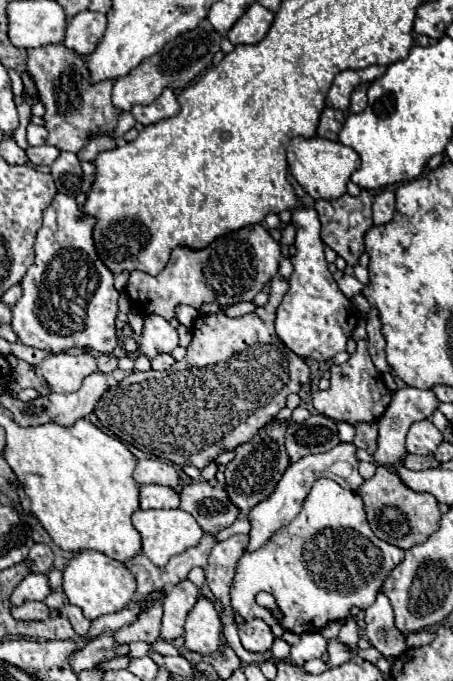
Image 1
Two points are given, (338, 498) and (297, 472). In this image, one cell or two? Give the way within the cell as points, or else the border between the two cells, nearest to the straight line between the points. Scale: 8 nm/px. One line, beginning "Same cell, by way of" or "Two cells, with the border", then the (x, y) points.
Two cells, with the border (264, 545), (278, 529), (285, 527), (298, 516), (308, 493), (311, 491), (312, 485), (318, 479), (324, 477), (333, 479), (344, 489), (356, 492)

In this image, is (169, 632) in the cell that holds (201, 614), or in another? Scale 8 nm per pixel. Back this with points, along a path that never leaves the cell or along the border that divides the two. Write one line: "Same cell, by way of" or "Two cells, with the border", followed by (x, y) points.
Two cells, with the border (183, 637), (185, 633), (185, 622), (188, 613), (190, 613), (190, 611), (193, 609), (193, 606), (196, 604), (197, 598), (201, 595)

